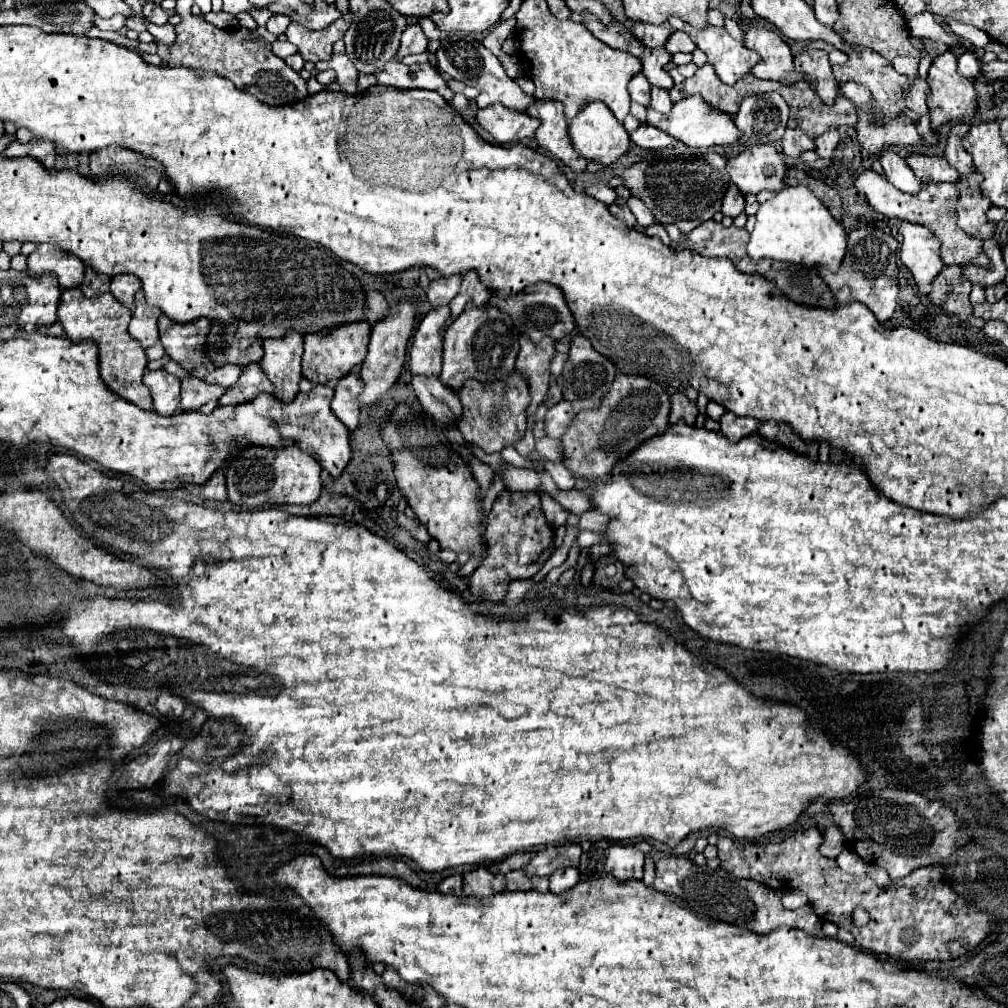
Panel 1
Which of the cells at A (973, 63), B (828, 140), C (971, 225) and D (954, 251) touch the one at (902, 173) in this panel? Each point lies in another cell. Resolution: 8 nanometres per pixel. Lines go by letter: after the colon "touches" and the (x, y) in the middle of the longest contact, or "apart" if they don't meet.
A: apart
B: apart
C: apart
D: touches (900, 189)

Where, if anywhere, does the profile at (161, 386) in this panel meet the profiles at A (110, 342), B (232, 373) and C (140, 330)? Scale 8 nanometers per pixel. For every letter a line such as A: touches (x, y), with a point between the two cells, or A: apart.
A: touches (148, 389)
B: apart
C: apart

